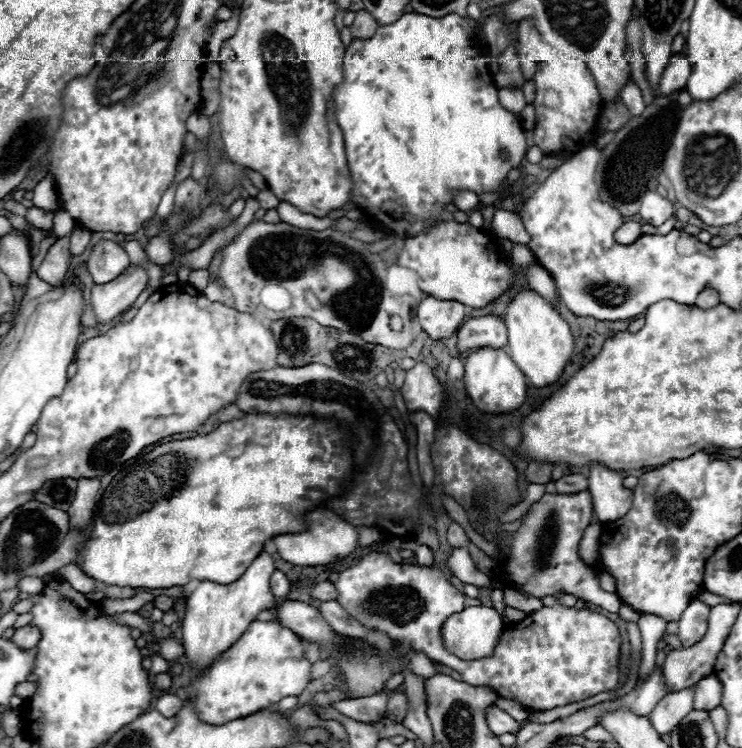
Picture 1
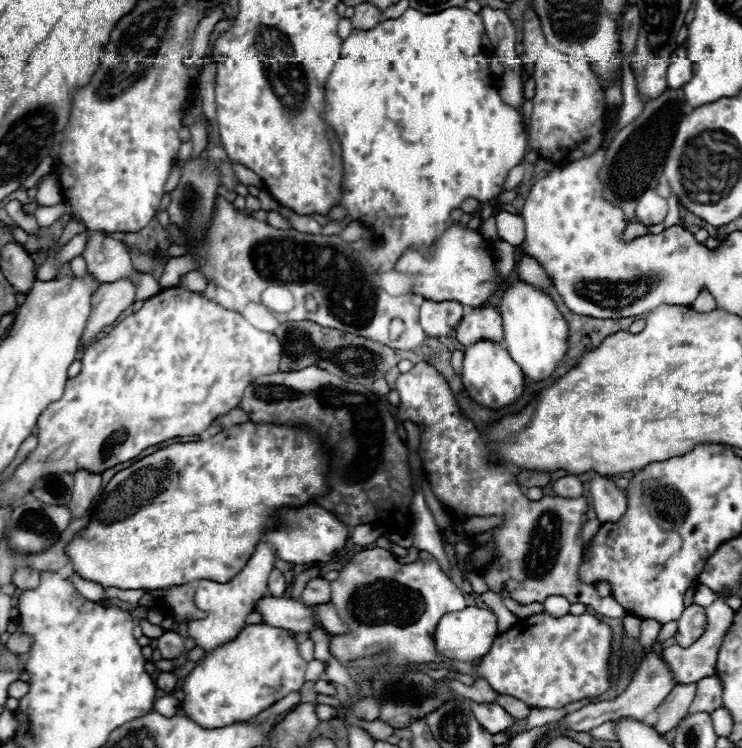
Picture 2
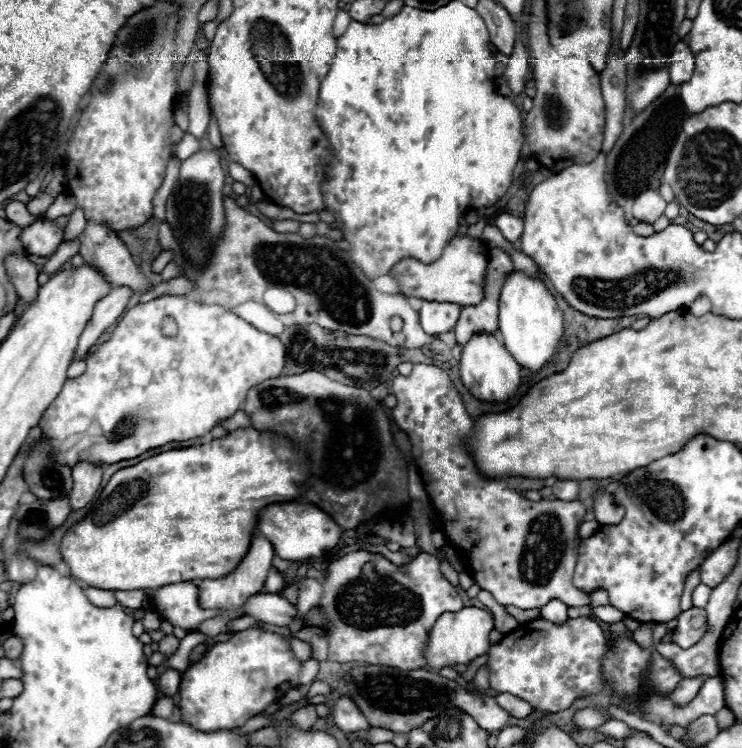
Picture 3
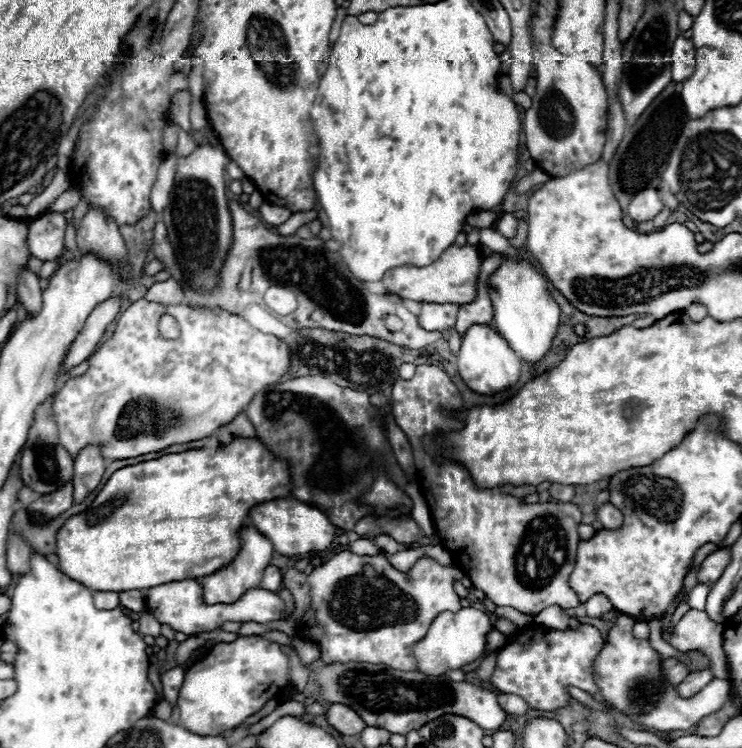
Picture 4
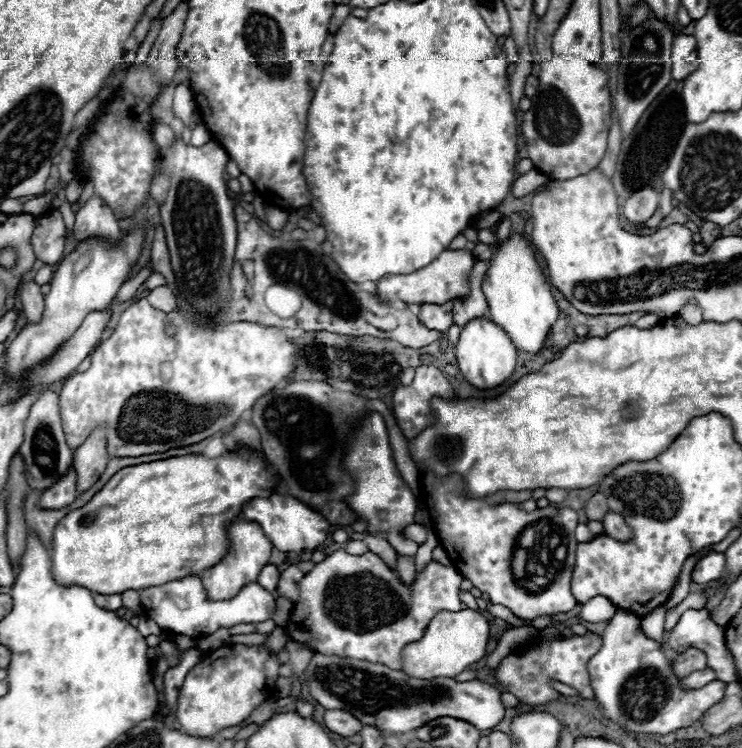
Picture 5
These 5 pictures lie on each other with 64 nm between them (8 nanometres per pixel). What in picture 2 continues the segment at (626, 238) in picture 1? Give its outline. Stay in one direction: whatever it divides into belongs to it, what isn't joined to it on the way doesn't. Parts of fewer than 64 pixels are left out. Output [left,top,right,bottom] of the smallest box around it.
[624,222,648,240]

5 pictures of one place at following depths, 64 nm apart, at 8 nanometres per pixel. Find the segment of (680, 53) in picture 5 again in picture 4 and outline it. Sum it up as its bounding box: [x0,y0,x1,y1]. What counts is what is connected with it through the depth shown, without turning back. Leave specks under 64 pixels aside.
[672,36,696,82]

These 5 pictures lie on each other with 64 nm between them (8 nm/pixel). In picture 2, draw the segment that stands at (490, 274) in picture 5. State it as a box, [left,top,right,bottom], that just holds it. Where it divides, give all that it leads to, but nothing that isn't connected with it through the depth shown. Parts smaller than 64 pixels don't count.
[500,280,568,382]

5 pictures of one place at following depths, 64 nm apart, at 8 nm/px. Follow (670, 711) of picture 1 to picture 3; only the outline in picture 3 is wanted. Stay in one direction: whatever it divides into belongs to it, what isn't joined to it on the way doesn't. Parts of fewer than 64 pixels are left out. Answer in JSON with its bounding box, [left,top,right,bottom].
[672,676,708,704]

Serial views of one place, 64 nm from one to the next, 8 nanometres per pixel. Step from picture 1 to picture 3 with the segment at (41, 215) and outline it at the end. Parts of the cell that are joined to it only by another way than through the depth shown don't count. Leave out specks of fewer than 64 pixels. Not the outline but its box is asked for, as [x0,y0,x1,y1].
[42,194,76,218]

